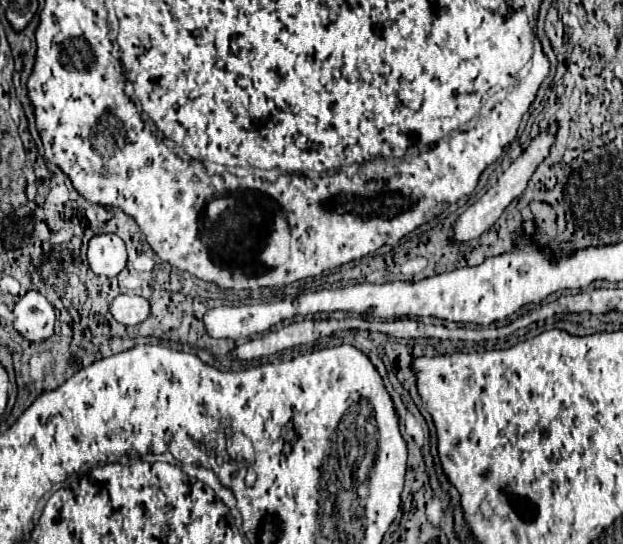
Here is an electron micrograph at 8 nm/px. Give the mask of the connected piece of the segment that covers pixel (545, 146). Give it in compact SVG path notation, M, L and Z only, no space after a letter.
M551 125L551 129L549 129L547 133L541 133L539 137L535 137L535 139L531 141L531 145L529 145L529 147L511 163L511 167L499 177L497 185L491 187L475 205L471 205L471 207L457 219L457 223L455 223L455 235L453 235L457 241L471 241L471 239L479 237L481 233L485 233L485 231L489 229L489 223L495 223L495 221L501 217L501 213L505 211L505 207L507 207L515 197L519 197L519 195L525 191L525 187L527 187L527 183L529 183L533 171L535 171L537 165L547 157L549 147L553 145L555 129L557 129L557 125Z

